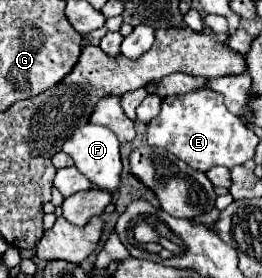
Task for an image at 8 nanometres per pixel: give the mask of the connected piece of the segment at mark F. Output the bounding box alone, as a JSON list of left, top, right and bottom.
[63,123,121,191]

